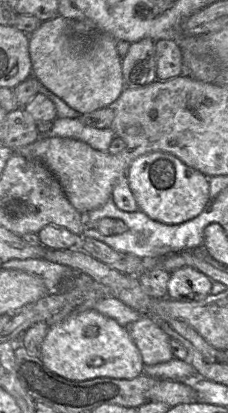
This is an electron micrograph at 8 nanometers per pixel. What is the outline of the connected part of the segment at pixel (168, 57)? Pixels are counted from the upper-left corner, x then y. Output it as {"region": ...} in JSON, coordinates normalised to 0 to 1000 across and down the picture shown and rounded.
{"region":[[[706,94],[680,102],[689,194],[732,196],[807,179],[789,104]]]}

